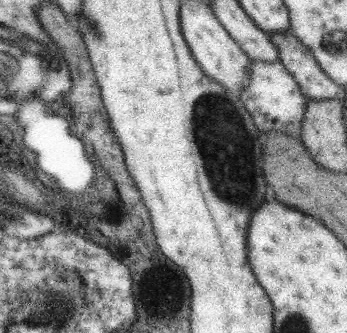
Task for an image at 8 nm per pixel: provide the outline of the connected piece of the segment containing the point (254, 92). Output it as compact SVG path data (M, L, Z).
M249 60L247 86L238 93L238 99L243 103L243 108L251 115L253 124L259 128L260 132L277 130L277 132L289 134L292 140L300 142L299 126L305 104L310 98L301 93L295 79L286 72L279 61Z

